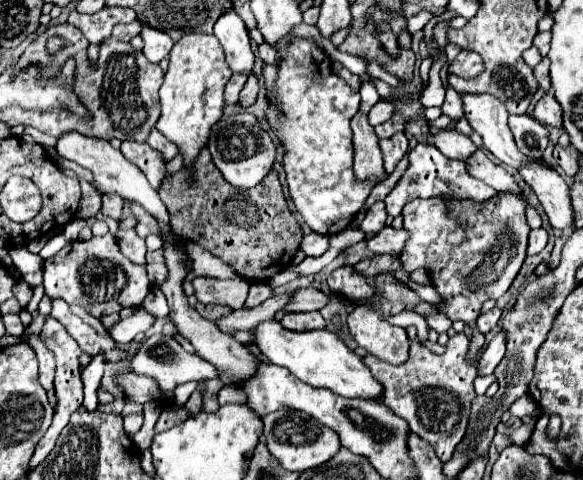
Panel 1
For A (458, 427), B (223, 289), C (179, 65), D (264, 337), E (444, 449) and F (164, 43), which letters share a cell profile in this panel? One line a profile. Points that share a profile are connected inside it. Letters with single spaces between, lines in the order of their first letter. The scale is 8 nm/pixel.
A E
B
C
D
F

